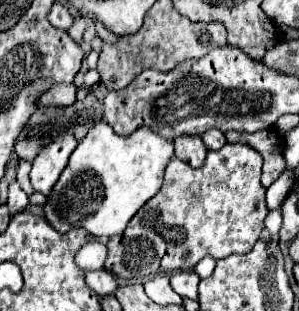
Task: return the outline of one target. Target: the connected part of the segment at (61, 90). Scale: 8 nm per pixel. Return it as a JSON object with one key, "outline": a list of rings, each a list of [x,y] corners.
{"outline":[[[73,83],[53,85],[37,99],[37,105],[63,105],[63,107],[71,105],[71,103],[75,103],[75,91],[77,91],[77,87]]]}

